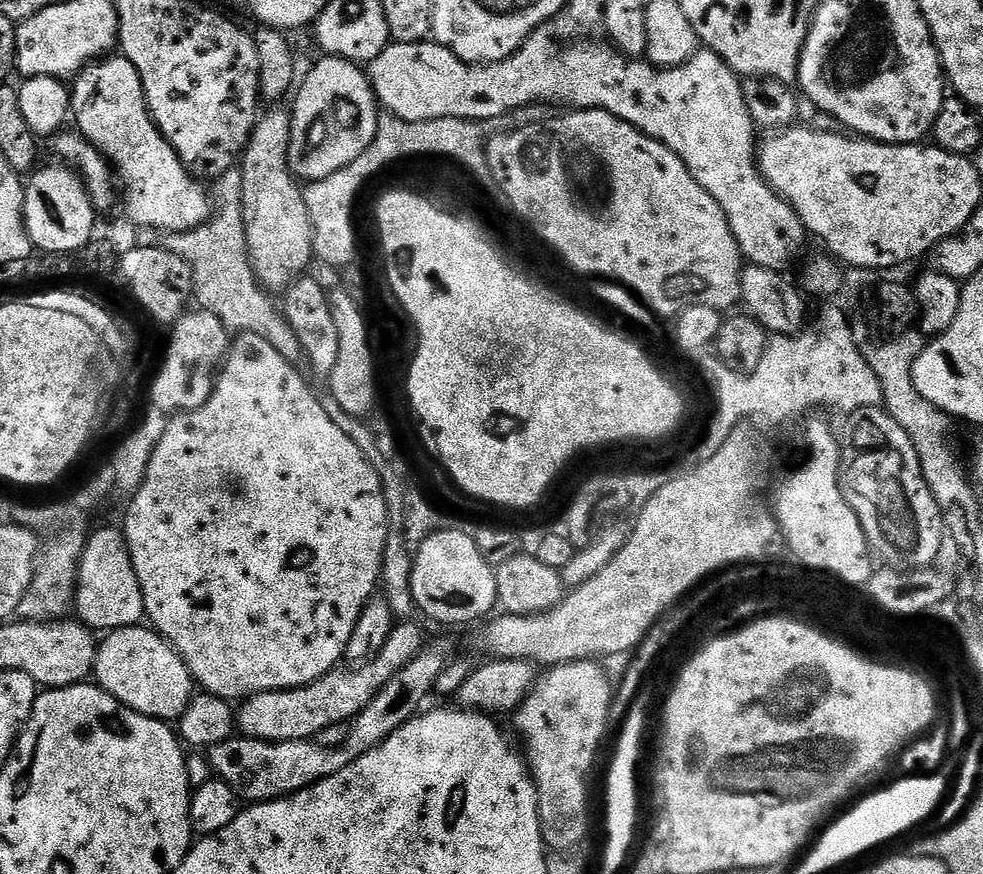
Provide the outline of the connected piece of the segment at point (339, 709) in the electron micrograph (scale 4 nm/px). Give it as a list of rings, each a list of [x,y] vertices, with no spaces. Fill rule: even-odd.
[[[400,622],[393,627],[390,638],[386,642],[386,646],[382,646],[382,650],[371,660],[361,663],[353,672],[340,672],[341,670],[333,670],[328,672],[322,678],[318,678],[313,684],[305,684],[302,688],[287,688],[281,692],[259,692],[257,696],[250,696],[243,701],[238,708],[238,728],[240,728],[245,737],[249,740],[312,740],[322,730],[326,730],[326,726],[334,726],[335,724],[348,724],[355,720],[356,715],[364,709],[366,705],[374,697],[377,692],[382,690],[382,686],[386,686],[386,682],[390,682],[390,678],[394,674],[398,674],[398,670],[402,670],[402,666],[406,666],[416,657],[425,647],[426,641],[420,633],[420,628],[416,624],[408,624],[412,622]]]

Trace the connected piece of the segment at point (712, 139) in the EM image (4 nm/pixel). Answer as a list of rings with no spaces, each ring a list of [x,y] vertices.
[[[548,26],[536,28],[528,35],[527,42],[513,56],[500,60],[496,64],[467,64],[465,60],[459,60],[449,48],[435,42],[425,42],[423,44],[398,44],[392,42],[389,43],[387,48],[382,50],[382,54],[378,54],[378,58],[374,58],[371,64],[367,65],[368,79],[372,81],[372,91],[375,92],[377,101],[383,107],[385,104],[388,107],[385,109],[391,115],[402,118],[406,122],[426,122],[427,120],[441,120],[442,118],[493,122],[492,120],[498,119],[499,116],[504,116],[507,112],[516,112],[519,108],[526,107],[527,104],[565,104],[565,109],[568,110],[583,110],[586,108],[606,110],[610,114],[622,118],[622,122],[630,122],[630,126],[634,126],[640,132],[645,132],[650,138],[662,142],[670,150],[674,150],[674,154],[678,154],[678,158],[682,158],[682,162],[686,166],[686,170],[690,170],[694,182],[698,182],[698,186],[702,186],[702,190],[706,194],[710,194],[710,198],[714,198],[714,202],[718,202],[718,206],[730,226],[732,237],[735,238],[737,246],[740,247],[741,257],[749,265],[765,268],[771,272],[783,273],[785,271],[784,268],[790,267],[795,262],[796,255],[799,254],[800,247],[804,244],[804,236],[806,237],[805,226],[794,209],[777,192],[772,191],[772,187],[768,185],[764,175],[760,173],[758,139],[756,140],[758,129],[752,123],[750,110],[747,109],[744,85],[741,77],[732,71],[732,67],[721,56],[707,50],[698,50],[685,64],[681,64],[678,68],[658,68],[655,64],[649,64],[647,59],[633,58],[624,55],[622,52],[617,52],[611,43],[603,42],[604,44],[599,44],[598,41],[592,40],[596,38],[576,40],[573,44],[559,44],[556,41],[555,34],[550,29],[551,27]]]

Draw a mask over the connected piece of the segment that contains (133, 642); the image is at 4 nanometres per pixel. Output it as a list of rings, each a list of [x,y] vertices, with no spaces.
[[[148,626],[117,628],[105,636],[96,653],[95,683],[138,714],[179,721],[194,695],[194,681],[176,649]]]

